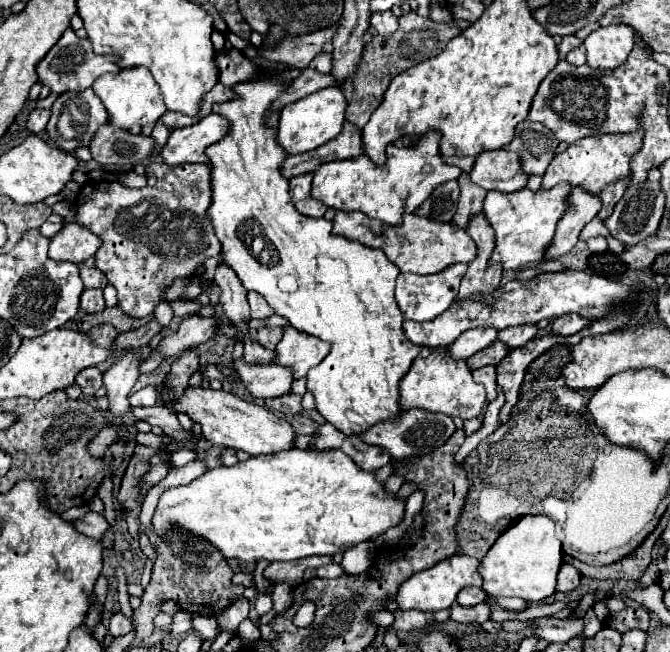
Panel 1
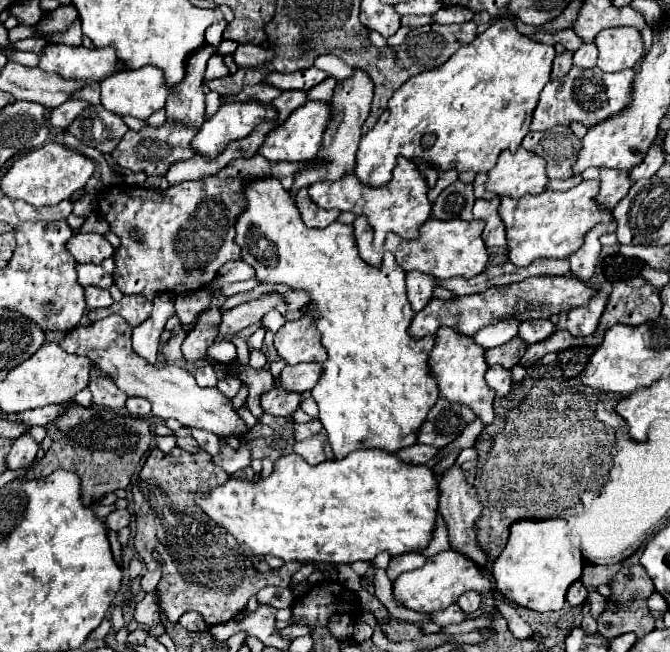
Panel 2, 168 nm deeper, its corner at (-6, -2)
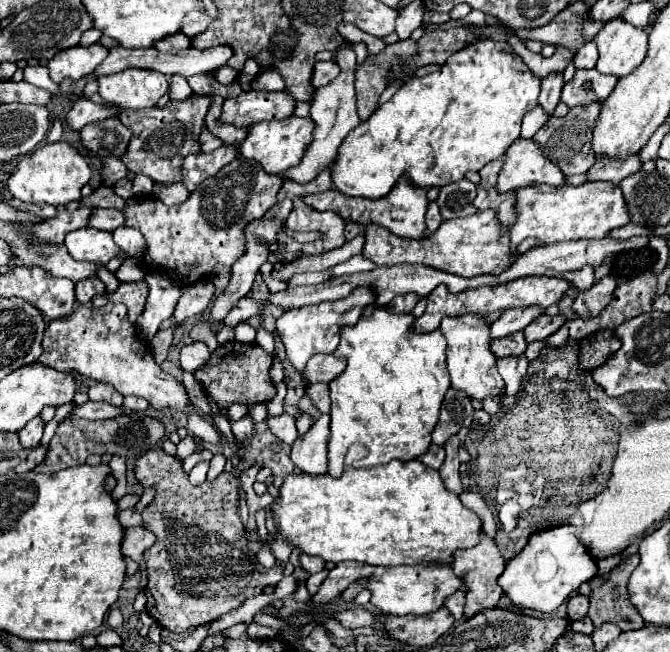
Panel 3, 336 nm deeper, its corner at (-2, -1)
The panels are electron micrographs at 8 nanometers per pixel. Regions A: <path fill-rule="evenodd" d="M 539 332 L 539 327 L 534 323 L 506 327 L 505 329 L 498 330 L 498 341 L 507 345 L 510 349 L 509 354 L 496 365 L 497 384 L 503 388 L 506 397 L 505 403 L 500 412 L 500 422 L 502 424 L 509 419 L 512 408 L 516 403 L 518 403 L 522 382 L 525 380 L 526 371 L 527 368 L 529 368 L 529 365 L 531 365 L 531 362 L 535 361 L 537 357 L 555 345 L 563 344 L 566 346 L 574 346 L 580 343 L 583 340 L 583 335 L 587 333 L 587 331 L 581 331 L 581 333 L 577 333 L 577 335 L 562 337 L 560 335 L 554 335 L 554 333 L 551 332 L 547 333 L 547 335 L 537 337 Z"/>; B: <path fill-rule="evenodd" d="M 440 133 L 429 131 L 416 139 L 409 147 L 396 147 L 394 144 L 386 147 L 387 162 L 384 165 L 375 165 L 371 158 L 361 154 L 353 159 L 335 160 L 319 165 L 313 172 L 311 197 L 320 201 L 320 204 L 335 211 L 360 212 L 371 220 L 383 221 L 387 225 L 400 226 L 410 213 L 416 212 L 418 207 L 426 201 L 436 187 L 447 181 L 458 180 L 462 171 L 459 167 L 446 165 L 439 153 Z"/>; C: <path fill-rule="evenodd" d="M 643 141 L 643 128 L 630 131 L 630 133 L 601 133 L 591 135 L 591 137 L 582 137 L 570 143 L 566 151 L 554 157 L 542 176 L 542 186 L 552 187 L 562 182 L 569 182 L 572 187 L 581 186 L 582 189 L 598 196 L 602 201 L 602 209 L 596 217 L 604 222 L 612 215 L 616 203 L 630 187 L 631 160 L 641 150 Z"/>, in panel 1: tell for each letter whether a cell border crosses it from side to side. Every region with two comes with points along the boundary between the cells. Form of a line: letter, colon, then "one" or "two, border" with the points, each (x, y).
A: two, border (536, 336), (525, 344), (510, 350)
B: one
C: two, border (629, 176), (623, 176), (611, 181), (598, 195)

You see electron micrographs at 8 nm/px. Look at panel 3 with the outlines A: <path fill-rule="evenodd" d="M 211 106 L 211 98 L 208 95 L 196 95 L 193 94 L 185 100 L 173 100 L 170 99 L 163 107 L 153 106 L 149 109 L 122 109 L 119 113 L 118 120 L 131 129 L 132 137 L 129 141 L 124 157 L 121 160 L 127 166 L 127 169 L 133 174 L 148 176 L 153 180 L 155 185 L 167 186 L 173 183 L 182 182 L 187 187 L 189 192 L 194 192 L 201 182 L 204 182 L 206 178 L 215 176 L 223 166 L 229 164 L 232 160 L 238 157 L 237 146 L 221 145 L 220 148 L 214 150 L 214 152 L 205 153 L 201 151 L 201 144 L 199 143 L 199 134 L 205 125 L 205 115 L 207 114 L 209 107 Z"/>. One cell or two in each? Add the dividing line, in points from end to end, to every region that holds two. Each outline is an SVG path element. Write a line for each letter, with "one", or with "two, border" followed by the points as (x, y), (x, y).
A: two, border (201, 152), (191, 153), (183, 159), (181, 166), (182, 181)

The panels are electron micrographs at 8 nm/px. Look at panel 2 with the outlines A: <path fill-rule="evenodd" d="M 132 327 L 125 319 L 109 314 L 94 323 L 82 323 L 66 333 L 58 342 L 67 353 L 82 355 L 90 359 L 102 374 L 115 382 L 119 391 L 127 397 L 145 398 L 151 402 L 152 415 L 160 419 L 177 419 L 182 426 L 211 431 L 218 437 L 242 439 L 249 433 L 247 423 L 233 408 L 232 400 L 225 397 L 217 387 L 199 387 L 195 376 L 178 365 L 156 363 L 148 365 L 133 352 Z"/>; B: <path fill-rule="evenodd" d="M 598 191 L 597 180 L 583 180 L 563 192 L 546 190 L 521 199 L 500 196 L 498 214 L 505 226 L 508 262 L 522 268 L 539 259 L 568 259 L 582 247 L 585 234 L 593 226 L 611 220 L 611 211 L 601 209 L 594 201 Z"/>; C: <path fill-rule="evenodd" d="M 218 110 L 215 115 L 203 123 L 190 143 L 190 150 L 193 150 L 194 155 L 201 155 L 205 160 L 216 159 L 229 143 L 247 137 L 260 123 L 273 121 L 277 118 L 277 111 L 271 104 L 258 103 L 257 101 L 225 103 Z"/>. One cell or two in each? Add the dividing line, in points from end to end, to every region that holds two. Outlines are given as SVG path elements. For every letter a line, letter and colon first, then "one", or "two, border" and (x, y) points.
A: one
B: one
C: one

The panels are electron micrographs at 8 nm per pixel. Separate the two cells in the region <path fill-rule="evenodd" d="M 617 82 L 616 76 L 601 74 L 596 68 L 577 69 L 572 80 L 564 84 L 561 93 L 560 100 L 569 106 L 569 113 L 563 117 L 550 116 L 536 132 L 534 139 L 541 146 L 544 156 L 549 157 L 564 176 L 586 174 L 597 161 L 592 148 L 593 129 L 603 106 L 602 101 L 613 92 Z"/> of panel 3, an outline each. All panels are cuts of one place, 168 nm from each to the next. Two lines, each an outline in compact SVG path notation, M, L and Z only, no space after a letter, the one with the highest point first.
M596 68L577 69L572 80L564 84L561 101L569 108L604 101L615 89L616 76L601 74Z
M602 101L591 102L588 106L571 108L567 116L550 116L545 125L536 132L534 139L541 146L544 156L549 157L561 169L564 176L586 174L597 161L592 148L592 138L602 106Z

